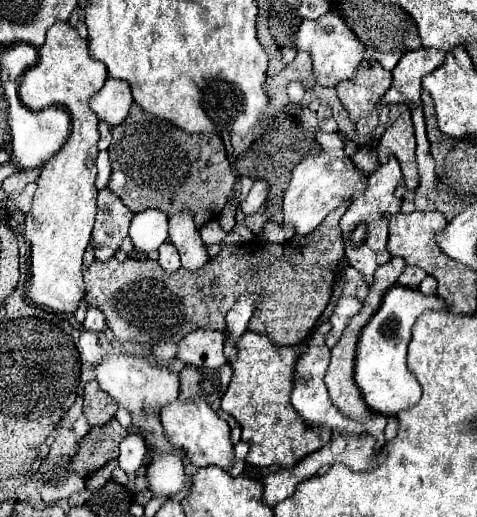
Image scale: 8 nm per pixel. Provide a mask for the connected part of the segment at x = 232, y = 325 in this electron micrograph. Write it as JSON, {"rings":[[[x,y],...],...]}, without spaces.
{"rings":[[[242,296],[232,310],[226,314],[226,340],[236,342],[248,328],[248,320],[254,312],[254,304],[252,304],[252,296]]]}

